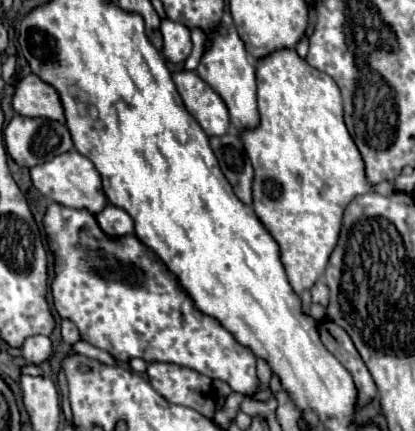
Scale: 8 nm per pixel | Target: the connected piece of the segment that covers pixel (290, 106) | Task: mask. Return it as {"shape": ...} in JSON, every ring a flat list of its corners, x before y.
{"shape":[[278,49,258,59,256,83,260,123,240,133,254,167,252,209,278,243,288,281,300,295,324,275,348,201,368,191,392,195,396,189,388,181,368,185,364,161,344,125,336,81,310,67,296,49]]}

